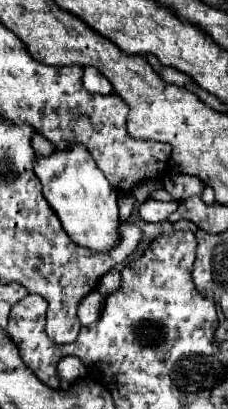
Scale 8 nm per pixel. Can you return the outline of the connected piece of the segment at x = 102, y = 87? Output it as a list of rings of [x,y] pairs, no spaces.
[[[85,67],[83,73],[83,85],[89,93],[99,93],[99,95],[107,95],[113,91],[111,83],[107,81],[107,77],[103,77],[95,67]]]

